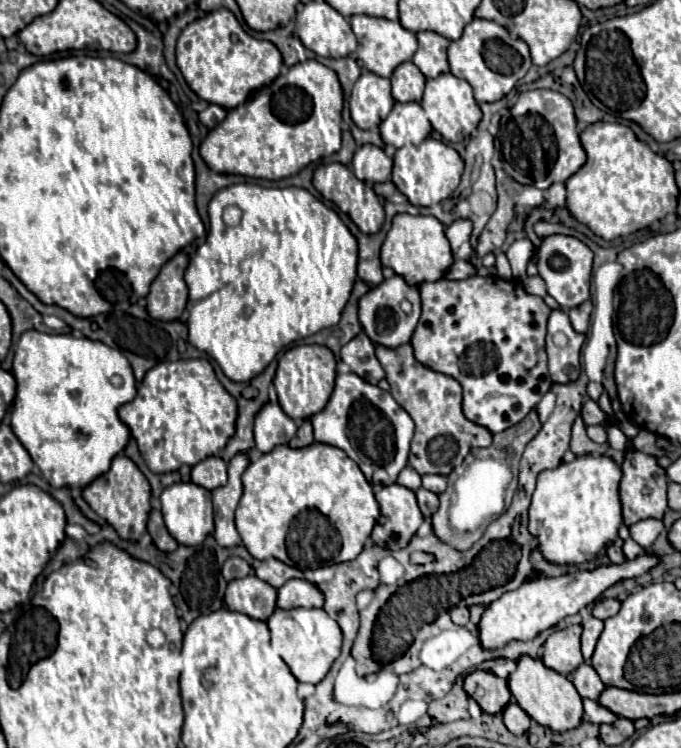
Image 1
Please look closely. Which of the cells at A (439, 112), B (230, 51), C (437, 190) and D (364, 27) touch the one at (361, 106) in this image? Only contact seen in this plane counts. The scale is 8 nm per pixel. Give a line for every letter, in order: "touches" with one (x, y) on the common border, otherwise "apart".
A: apart
B: apart
C: apart
D: touches (375, 73)

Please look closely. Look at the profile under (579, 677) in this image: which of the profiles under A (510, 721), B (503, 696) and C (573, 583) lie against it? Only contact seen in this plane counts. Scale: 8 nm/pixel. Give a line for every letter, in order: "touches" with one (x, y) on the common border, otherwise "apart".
A: apart
B: apart
C: apart

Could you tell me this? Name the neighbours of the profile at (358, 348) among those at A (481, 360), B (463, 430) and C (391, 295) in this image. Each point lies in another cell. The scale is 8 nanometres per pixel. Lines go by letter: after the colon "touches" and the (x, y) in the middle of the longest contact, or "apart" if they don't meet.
A: apart
B: touches (379, 362)
C: touches (368, 337)

